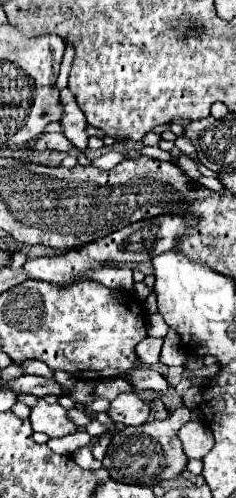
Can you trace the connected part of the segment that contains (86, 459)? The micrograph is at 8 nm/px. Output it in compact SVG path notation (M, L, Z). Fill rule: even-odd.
M98 436L93 437L91 444L84 446L84 448L78 448L78 450L72 454L74 462L76 462L80 468L86 468L86 470L96 470L96 468L102 468L102 464L100 464L100 462L96 462L96 460L94 460L94 456L92 456L92 446L96 443L98 438Z

